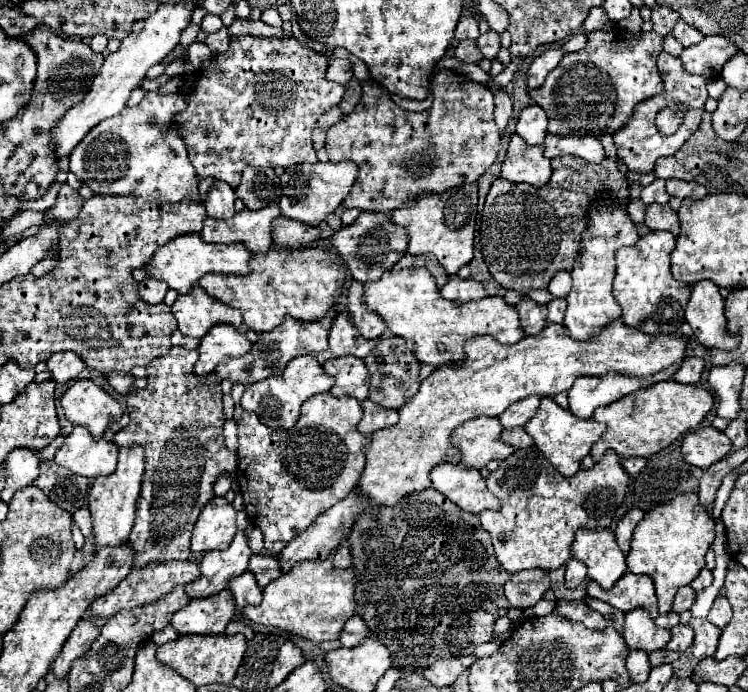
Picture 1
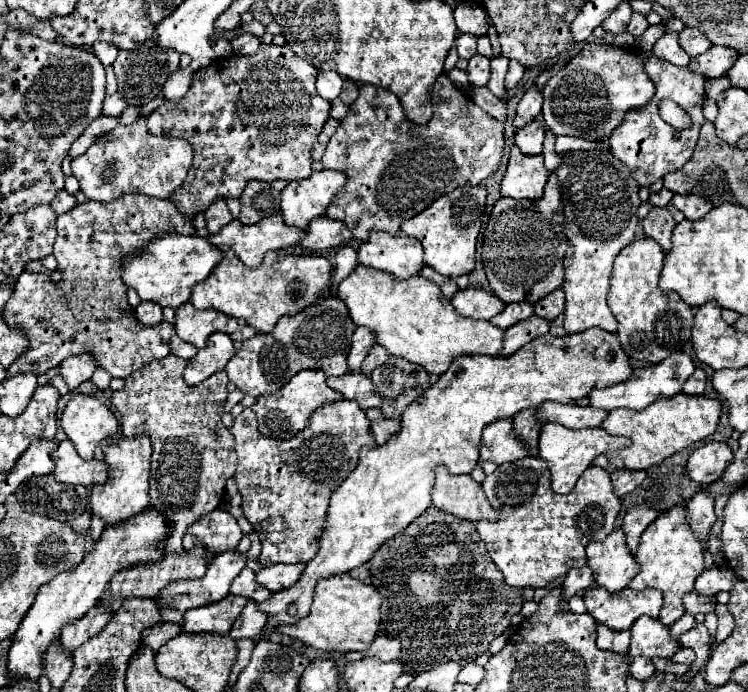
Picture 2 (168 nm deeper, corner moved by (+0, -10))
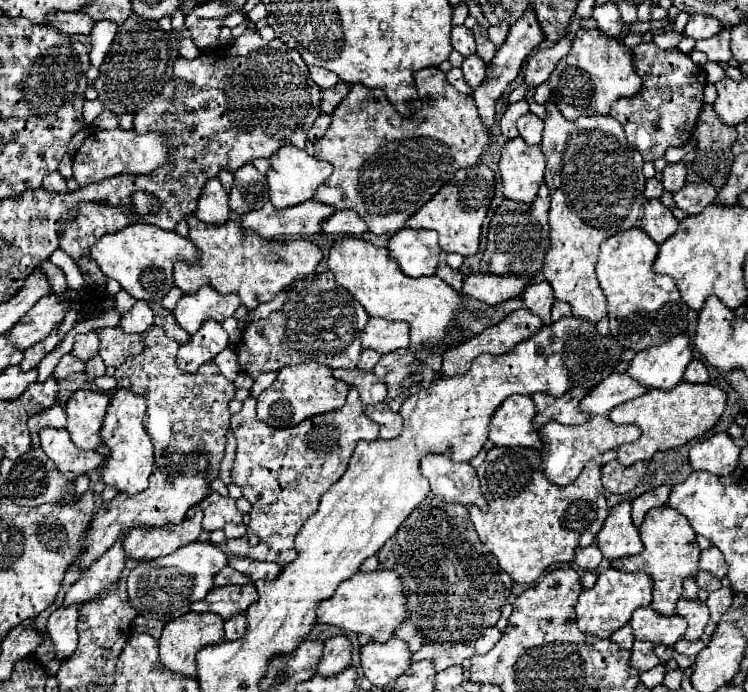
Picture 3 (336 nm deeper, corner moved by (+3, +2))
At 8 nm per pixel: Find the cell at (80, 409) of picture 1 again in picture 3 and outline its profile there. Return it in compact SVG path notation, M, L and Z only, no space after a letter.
M78 390L74 396L66 402L66 414L68 424L66 430L72 436L72 442L82 450L94 450L102 444L100 428L102 420L106 416L110 398L102 392L90 392L90 390Z

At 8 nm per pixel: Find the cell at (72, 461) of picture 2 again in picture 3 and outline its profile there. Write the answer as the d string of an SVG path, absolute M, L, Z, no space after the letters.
M44 428L40 434L40 446L60 472L88 474L102 464L102 456L96 450L80 450L68 436L68 430Z

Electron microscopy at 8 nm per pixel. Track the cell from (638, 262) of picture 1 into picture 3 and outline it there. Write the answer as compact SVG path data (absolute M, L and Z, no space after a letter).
M640 228L618 232L600 244L596 274L606 294L610 332L624 348L634 352L666 342L688 328L688 306L682 302L674 280L652 270L656 254L658 244Z

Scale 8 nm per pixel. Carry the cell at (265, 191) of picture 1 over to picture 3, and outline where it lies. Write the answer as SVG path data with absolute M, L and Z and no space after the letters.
M244 164L234 172L234 186L230 190L230 210L246 214L258 210L268 200L266 176L262 176L252 164Z

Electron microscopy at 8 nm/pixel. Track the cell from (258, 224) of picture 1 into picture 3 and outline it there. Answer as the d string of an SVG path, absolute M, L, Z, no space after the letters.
M308 200L306 204L296 204L294 208L276 210L270 202L266 202L260 210L252 210L244 214L242 228L258 232L262 238L276 238L276 236L310 236L320 234L320 224L334 214L334 208L318 202Z

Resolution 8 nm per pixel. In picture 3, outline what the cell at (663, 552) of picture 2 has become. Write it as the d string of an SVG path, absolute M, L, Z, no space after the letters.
M670 506L654 508L646 514L642 526L640 526L644 552L638 556L626 556L622 560L610 562L612 568L624 570L624 572L636 572L642 570L652 578L652 608L660 612L662 616L672 616L676 602L682 594L682 582L686 576L694 576L698 572L698 558L700 548L694 540L694 530L690 528L688 520L684 516L678 516L678 512Z

